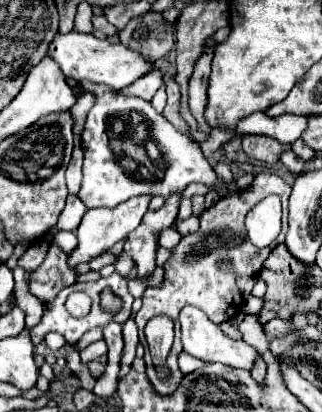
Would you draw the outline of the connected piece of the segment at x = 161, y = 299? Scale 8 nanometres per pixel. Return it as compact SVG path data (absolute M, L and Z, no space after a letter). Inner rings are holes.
M262 172L254 178L254 182L246 188L246 190L240 190L238 194L234 192L232 196L228 198L220 198L214 206L206 208L202 214L200 214L200 228L194 232L194 234L188 234L188 236L182 236L182 240L178 242L178 246L172 248L172 256L166 260L166 264L162 266L164 268L164 280L160 286L150 286L146 288L146 292L142 294L142 308L138 310L136 314L136 324L138 324L138 330L140 330L140 344L146 348L146 338L144 338L144 326L146 322L152 318L152 316L158 316L158 314L166 314L170 316L175 322L175 336L174 346L168 354L168 364L172 368L172 374L170 374L170 382L162 382L162 378L158 378L156 374L156 368L152 364L152 358L150 358L150 352L146 350L144 354L144 360L146 360L146 374L148 374L148 380L152 384L154 390L158 390L160 396L168 396L168 394L174 394L180 386L180 380L182 380L182 372L180 372L180 366L178 366L178 356L182 352L181 331L178 321L178 314L184 306L194 306L194 308L200 308L208 318L210 322L214 324L222 324L222 322L228 322L232 320L240 310L242 310L242 296L238 296L238 286L236 286L236 278L238 276L254 276L258 274L258 270L262 268L262 262L264 258L270 254L270 248L254 248L252 242L248 240L248 234L244 230L244 218L246 214L250 212L252 206L256 206L260 200L264 200L266 196L270 194L276 194L280 196L282 205L282 230L276 238L276 242L284 242L284 236L286 236L286 226L288 226L288 198L290 198L290 184L286 180L282 180L280 176L276 174L270 174L270 172ZM220 262L230 262L232 268L234 268L234 274L228 274L228 272L222 272L220 270Z

